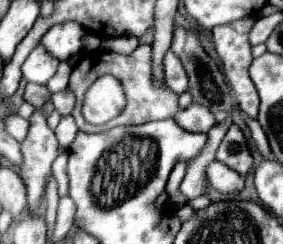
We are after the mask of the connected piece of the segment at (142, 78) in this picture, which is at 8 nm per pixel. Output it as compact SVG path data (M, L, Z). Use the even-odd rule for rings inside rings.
M138 45L138 49L130 55L120 55L114 51L92 51L90 55L82 55L80 61L76 63L76 67L72 69L70 75L70 83L68 89L76 95L76 107L74 107L74 119L80 131L88 131L88 133L98 133L98 131L106 131L112 129L116 125L142 125L148 121L158 121L158 119L168 119L174 117L178 111L178 95L170 93L170 89L164 87L156 87L152 83L150 77L150 45ZM104 73L110 73L114 77L118 77L122 81L122 85L128 89L128 105L124 109L124 117L116 117L112 123L106 125L88 125L80 113L82 109L82 97L86 93L86 87L90 87L96 77L102 77Z

